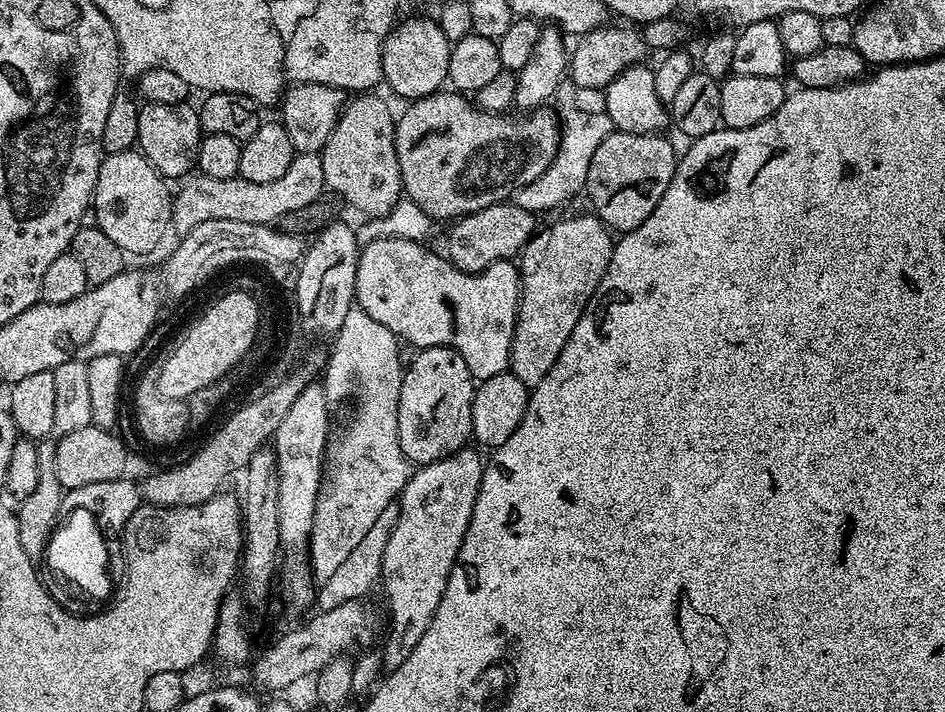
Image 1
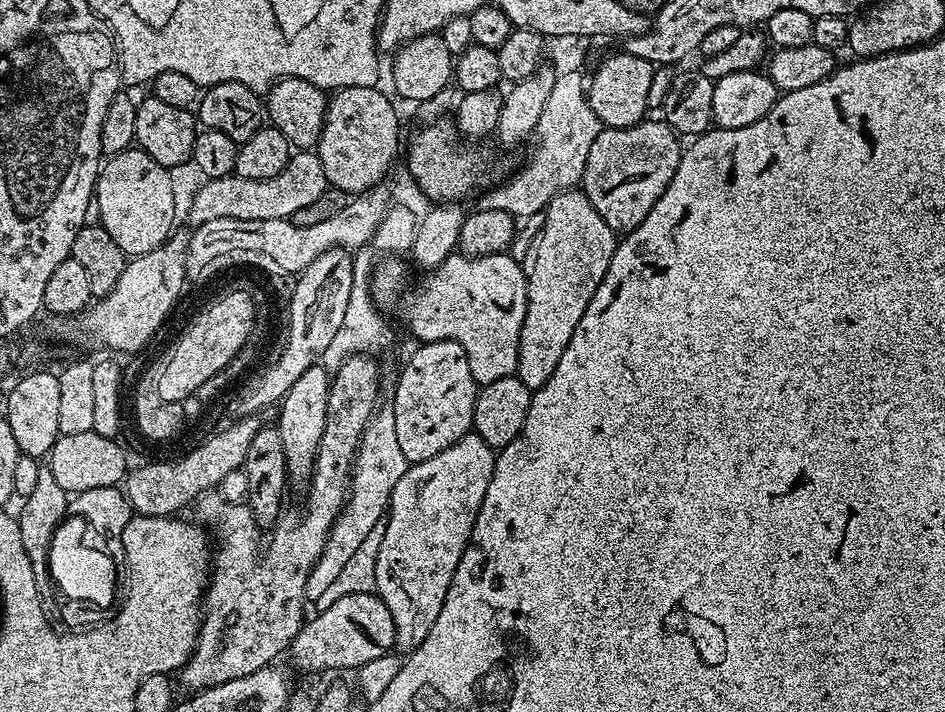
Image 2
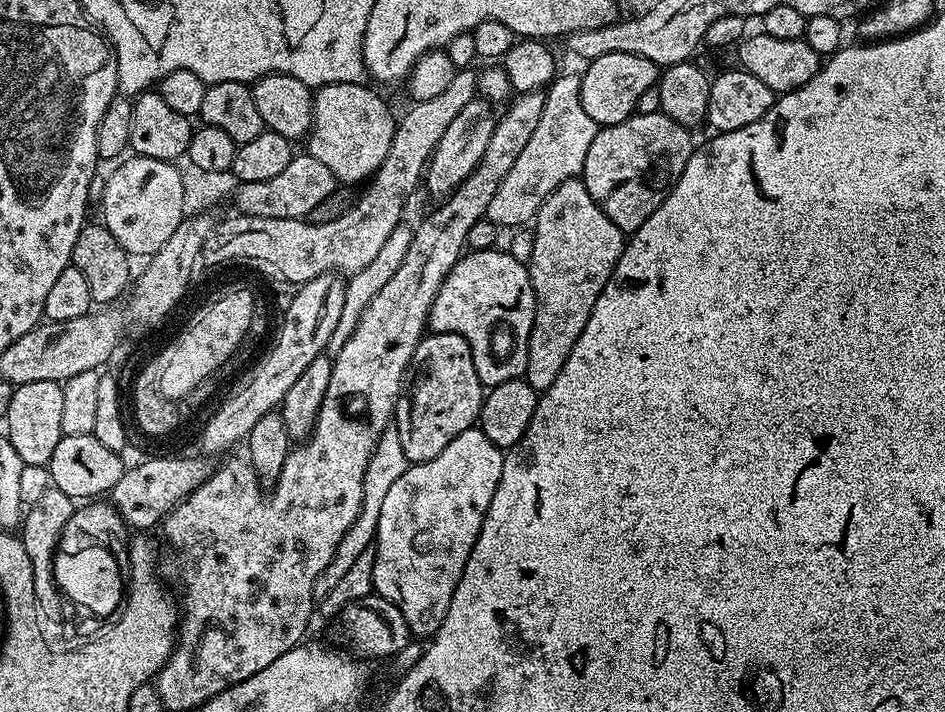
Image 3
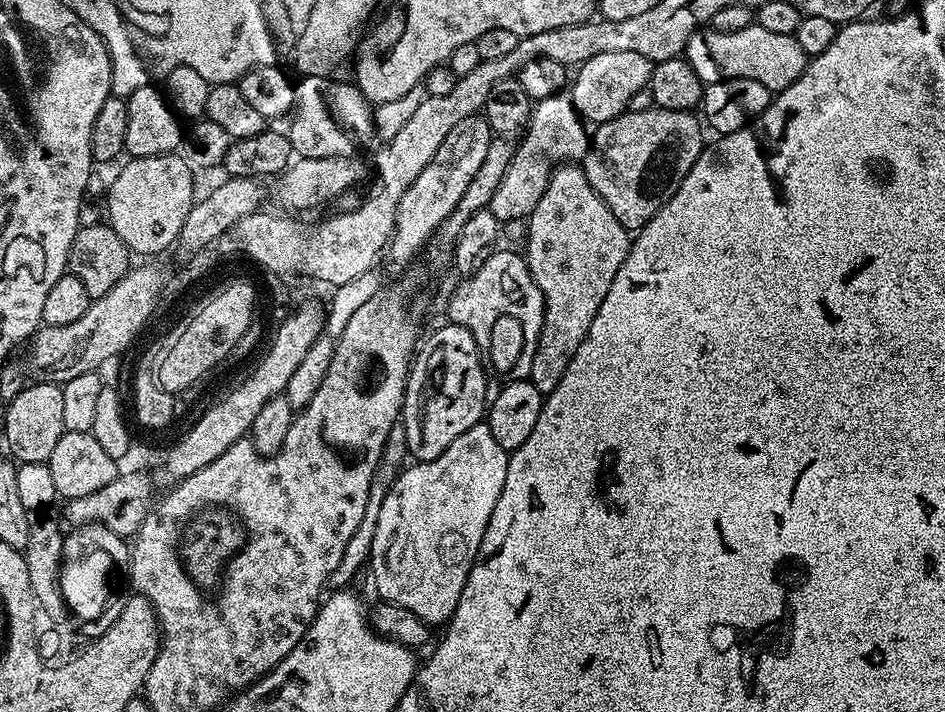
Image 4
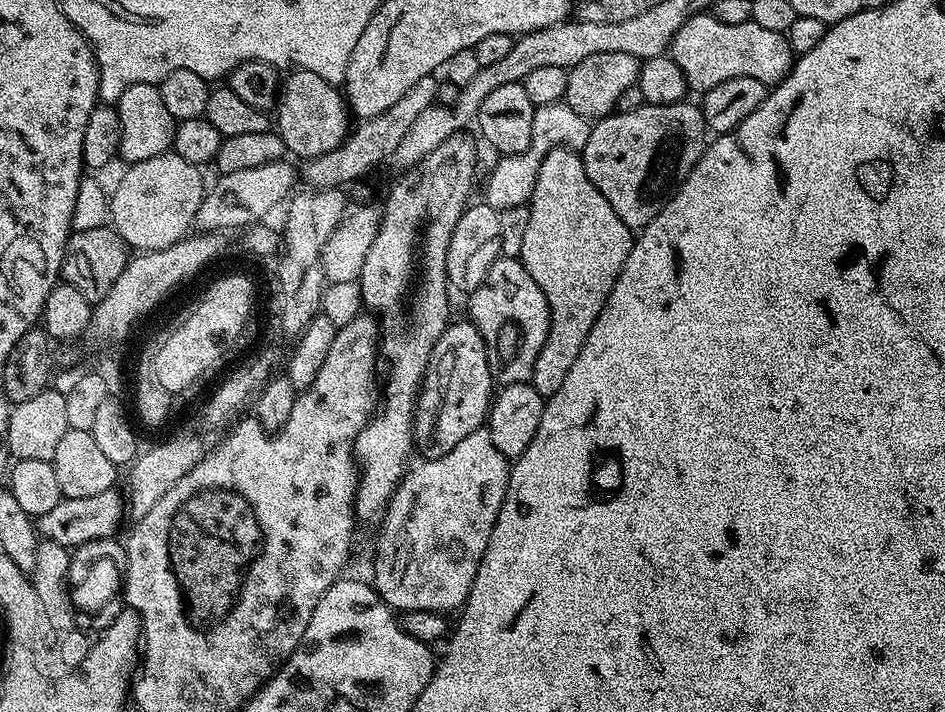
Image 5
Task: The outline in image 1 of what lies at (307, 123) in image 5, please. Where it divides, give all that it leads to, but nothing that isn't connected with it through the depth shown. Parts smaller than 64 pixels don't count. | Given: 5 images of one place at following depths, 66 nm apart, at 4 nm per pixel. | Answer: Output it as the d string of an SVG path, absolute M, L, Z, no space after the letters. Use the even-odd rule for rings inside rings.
M356 94L345 103L340 120L334 126L323 152L319 153L327 191L337 192L349 209L357 208L364 218L379 218L390 214L404 191L396 153L397 117L394 112L392 116L391 106L382 97L372 95L376 94Z

